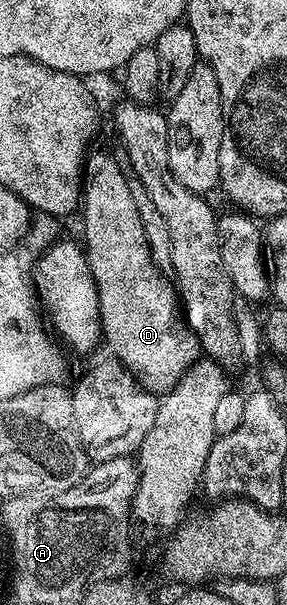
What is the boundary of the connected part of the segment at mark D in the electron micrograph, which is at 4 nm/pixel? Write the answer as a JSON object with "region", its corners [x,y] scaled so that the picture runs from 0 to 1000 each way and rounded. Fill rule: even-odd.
{"region":[[[324,253],[293,266],[293,331],[279,354],[300,383],[300,433],[341,476],[362,564],[383,569],[397,582],[387,585],[512,643],[575,646],[634,625],[672,597],[693,595],[690,555],[648,534],[596,460],[523,426],[488,349],[460,336],[443,281],[411,274],[404,261]]]}

